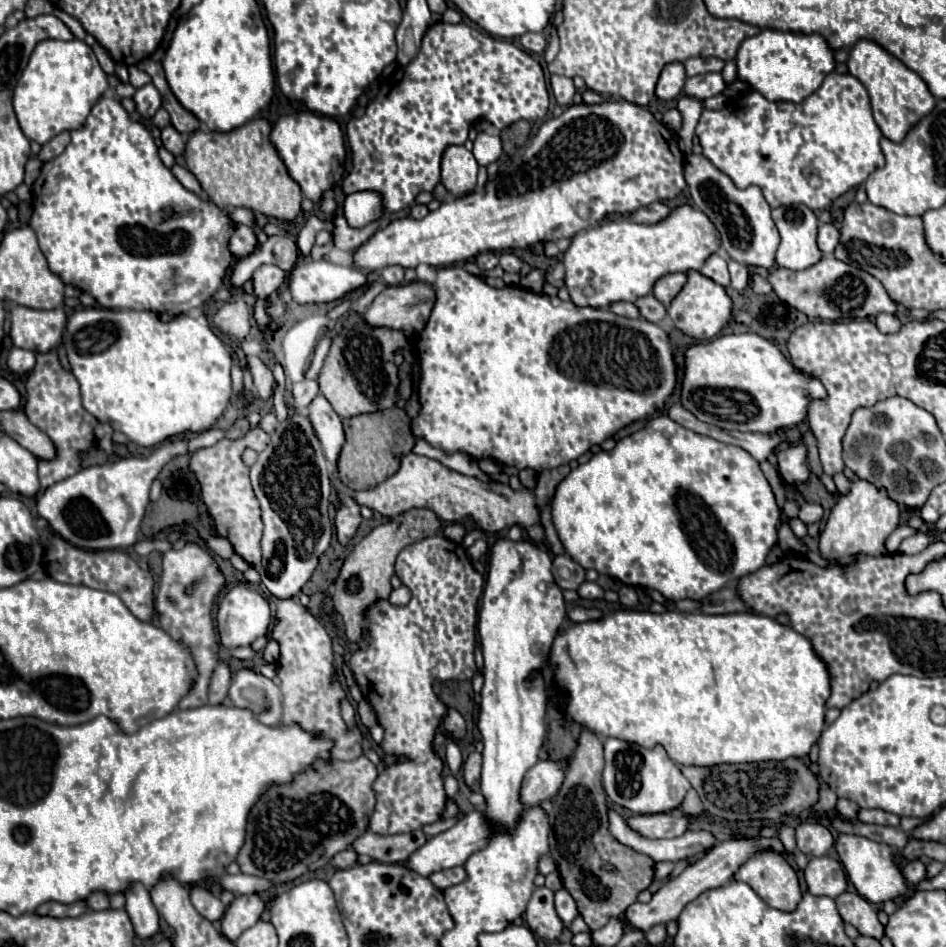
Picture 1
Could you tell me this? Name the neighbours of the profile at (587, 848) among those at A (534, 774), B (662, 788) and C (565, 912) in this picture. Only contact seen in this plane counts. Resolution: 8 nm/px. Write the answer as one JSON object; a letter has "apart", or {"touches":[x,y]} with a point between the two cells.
{"A":{"touches":[561,784]},"B":{"touches":[602,773]},"C":{"touches":[573,899]}}

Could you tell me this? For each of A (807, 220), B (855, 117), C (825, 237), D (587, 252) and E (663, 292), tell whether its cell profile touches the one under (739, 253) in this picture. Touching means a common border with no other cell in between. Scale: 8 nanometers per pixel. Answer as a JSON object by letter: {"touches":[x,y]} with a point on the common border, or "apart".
{"A":{"touches":[778,234]},"B":{"touches":[734,183]},"C":"apart","D":{"touches":[712,222]},"E":"apart"}

